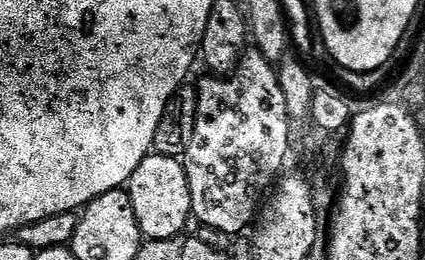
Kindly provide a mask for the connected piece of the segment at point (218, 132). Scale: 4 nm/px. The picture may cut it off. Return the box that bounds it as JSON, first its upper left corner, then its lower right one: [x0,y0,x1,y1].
[181,49,293,236]

